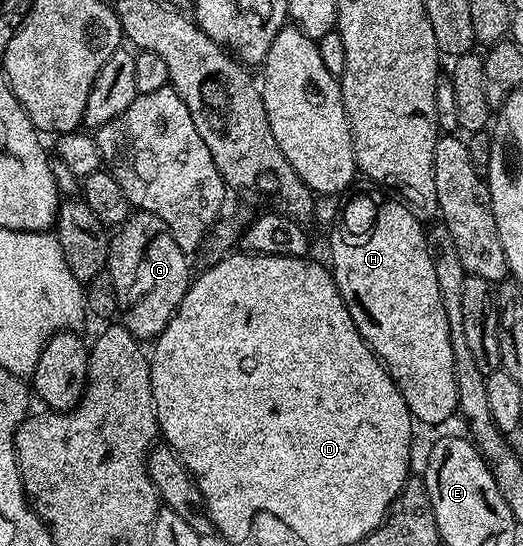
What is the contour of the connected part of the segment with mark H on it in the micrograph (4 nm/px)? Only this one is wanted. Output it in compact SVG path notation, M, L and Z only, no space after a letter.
M371 189L375 190L353 195L339 210L339 219L331 230L331 276L341 292L341 300L345 300L345 308L349 308L349 316L353 316L353 324L397 384L412 419L427 426L439 426L456 417L459 393L449 320L433 272L427 230L406 202L382 189Z

